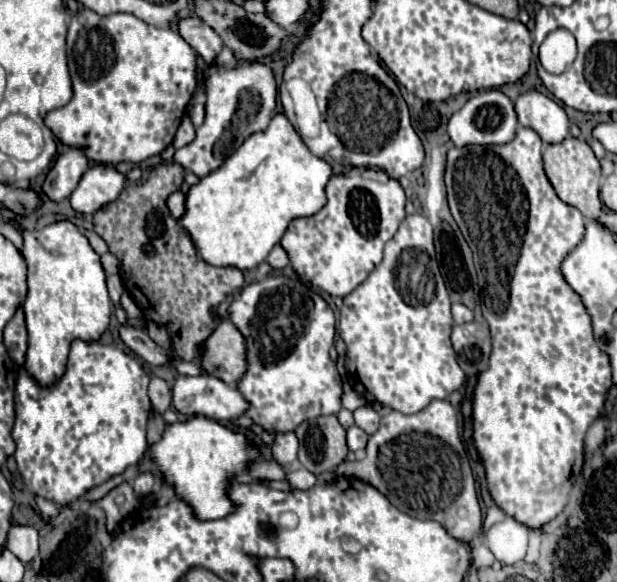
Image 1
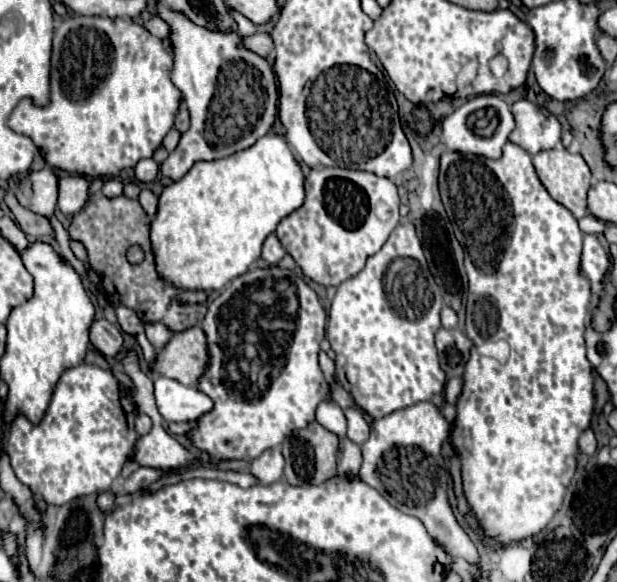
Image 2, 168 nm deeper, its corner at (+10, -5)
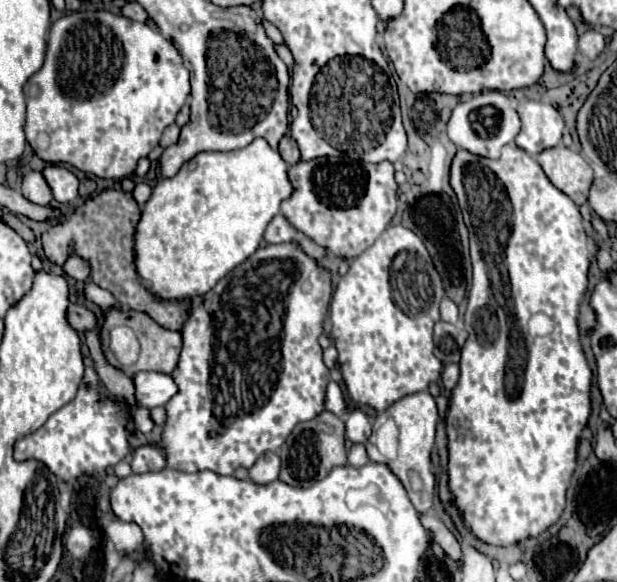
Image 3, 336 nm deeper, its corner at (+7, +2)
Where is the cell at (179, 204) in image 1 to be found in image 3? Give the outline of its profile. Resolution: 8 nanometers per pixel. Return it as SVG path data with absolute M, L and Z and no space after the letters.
M137 183L135 191L133 191L133 197L143 207L149 201L149 197L151 197L151 187L147 183Z

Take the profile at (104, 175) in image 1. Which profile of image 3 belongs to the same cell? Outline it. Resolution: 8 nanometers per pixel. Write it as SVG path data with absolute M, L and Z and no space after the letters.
M47 165L43 169L43 175L45 175L45 179L47 179L47 183L49 183L51 191L53 191L55 201L69 203L79 195L77 193L79 179L69 169L65 169L61 165Z

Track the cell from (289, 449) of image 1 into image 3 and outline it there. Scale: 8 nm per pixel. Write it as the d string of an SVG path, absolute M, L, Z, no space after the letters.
M275 453L263 455L257 459L257 463L249 469L249 479L257 481L259 485L267 485L279 477L281 469L281 459Z

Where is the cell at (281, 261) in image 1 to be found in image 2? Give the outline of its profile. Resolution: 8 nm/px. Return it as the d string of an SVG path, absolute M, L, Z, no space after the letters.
M270 234L266 240L264 240L264 246L262 246L262 258L268 262L268 264L276 264L282 260L282 256L286 254L286 250L282 248L280 240L276 238L276 234Z

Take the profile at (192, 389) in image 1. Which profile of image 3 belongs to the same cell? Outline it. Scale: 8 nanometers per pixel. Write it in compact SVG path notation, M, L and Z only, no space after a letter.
M141 371L135 373L133 381L135 381L135 397L141 407L153 409L153 407L167 405L167 401L179 393L179 387L173 381L173 377L165 373Z

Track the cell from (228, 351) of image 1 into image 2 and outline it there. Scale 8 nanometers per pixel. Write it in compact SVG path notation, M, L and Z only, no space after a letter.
M200 326L172 334L164 348L156 350L156 358L150 364L154 374L178 380L186 386L196 386L198 378L208 366L206 336Z

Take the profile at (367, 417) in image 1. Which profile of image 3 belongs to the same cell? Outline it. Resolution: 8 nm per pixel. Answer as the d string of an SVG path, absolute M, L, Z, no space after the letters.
M353 409L345 415L345 429L353 443L365 443L371 435L371 421L361 409Z

